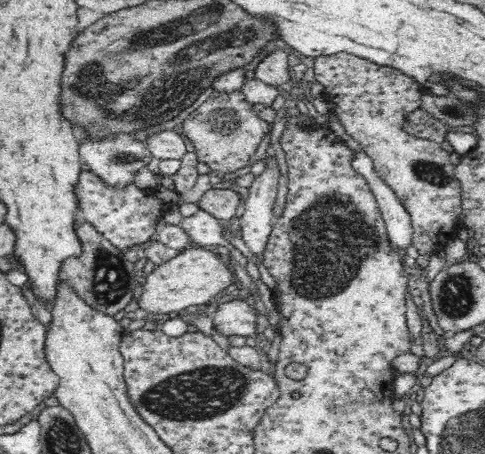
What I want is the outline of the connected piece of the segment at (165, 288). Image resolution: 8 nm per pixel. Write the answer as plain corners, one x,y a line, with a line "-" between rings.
193,246
181,251
167,262
157,265
145,278
143,294
139,296
139,308
149,314
181,312
189,306
207,304
231,284
232,273
221,256
205,248

